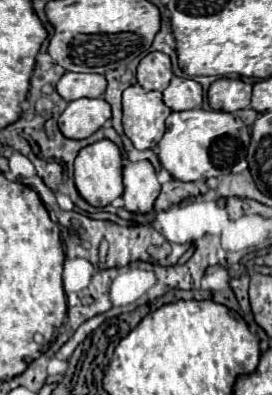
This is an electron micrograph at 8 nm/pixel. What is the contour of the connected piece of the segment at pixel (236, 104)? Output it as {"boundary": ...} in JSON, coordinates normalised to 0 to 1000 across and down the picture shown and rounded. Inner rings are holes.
{"boundary":[[[798,200],[768,230],[768,266],[798,281],[879,281],[879,276],[908,276],[915,271],[915,256],[923,256],[923,215],[886,205],[886,200],[864,200],[864,205],[842,205],[842,200]]]}

